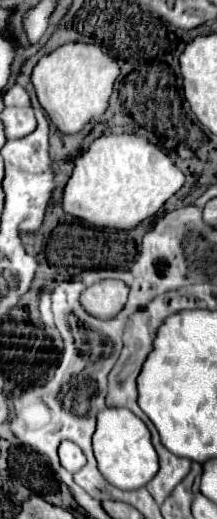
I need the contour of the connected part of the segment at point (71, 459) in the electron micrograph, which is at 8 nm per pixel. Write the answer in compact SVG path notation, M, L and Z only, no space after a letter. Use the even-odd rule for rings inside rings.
M62 442L58 448L58 456L60 456L62 466L72 474L82 470L82 466L86 466L86 456L82 454L80 446L74 442Z

